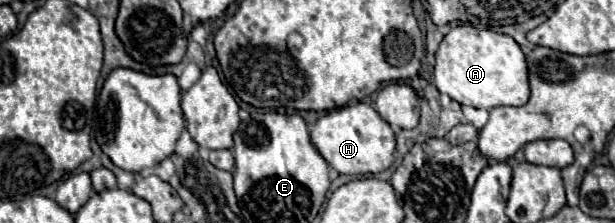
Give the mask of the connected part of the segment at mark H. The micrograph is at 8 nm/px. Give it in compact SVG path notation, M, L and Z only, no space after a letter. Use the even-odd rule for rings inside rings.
M357 102L353 106L343 106L323 114L311 128L311 140L321 156L339 174L379 174L393 164L395 132L375 112L375 108L365 102Z

